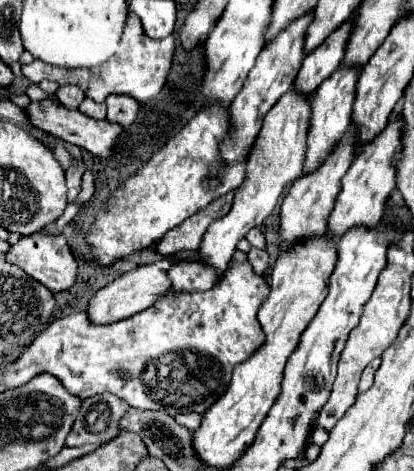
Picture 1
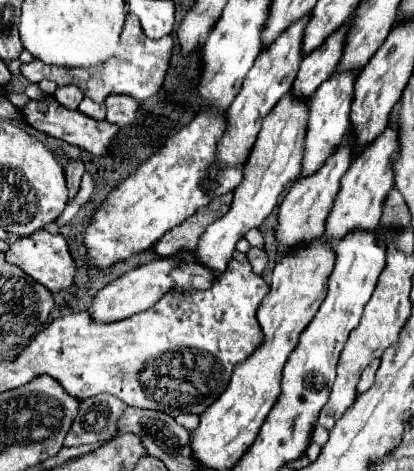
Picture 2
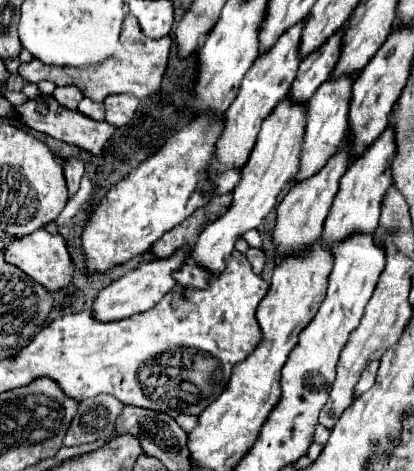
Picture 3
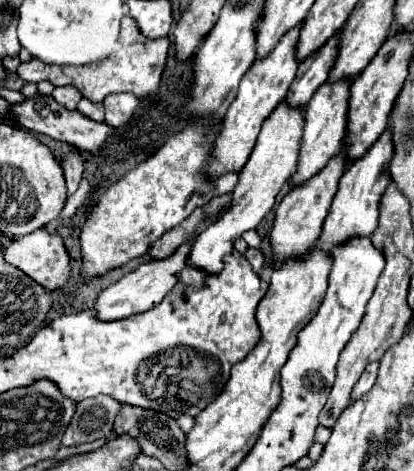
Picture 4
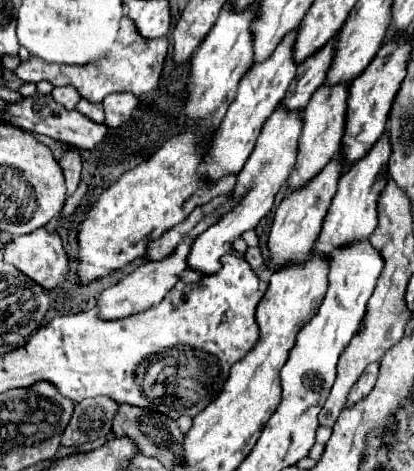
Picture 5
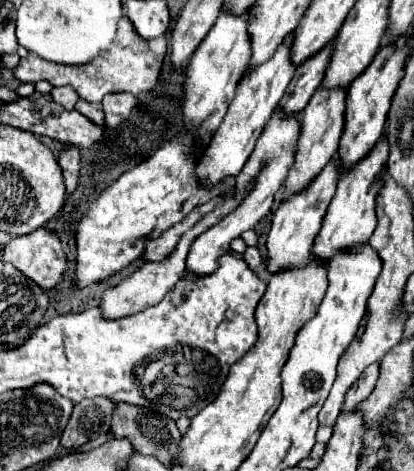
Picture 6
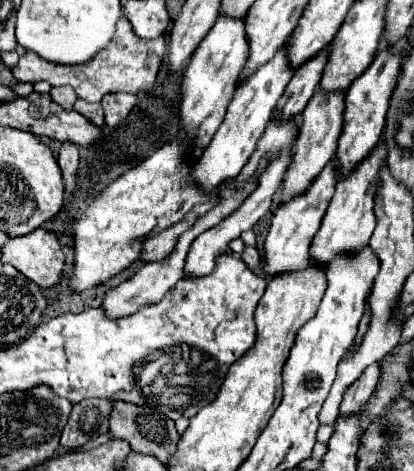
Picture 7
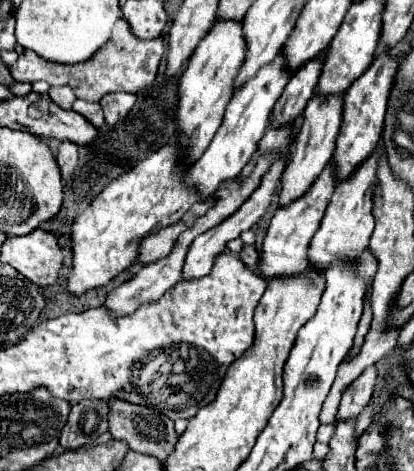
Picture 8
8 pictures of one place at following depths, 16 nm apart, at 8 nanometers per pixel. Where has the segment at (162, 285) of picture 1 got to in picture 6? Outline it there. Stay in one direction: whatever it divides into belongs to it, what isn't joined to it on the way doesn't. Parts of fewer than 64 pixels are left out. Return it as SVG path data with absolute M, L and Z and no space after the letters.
M230 190L230 192L226 192L226 202L224 202L224 204L220 204L216 210L212 210L210 214L206 214L188 234L182 236L182 240L180 240L180 244L176 246L176 250L172 252L172 256L168 256L168 258L164 258L164 260L160 260L160 262L144 262L134 274L126 276L118 286L108 288L108 290L102 294L100 304L98 304L102 316L104 316L106 320L110 320L110 318L112 318L112 320L114 320L114 318L124 318L124 316L132 316L132 314L136 314L136 312L140 312L140 310L144 310L144 308L150 308L150 306L158 304L158 302L164 298L164 294L166 294L168 290L172 290L174 284L182 278L182 272L186 270L186 254L188 254L190 244L194 242L194 238L200 236L200 234L202 234L204 230L208 230L210 226L214 226L216 220L220 222L222 216L226 216L230 210L234 210L234 206L238 206L238 198L236 198L234 192Z

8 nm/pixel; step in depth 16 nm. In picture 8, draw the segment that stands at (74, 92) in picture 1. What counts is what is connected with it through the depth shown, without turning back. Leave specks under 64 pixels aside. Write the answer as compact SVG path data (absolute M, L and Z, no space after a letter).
M60 86L60 88L50 88L50 98L52 102L56 102L58 106L62 106L64 110L72 110L72 104L76 100L76 94L72 92L72 88L68 86Z

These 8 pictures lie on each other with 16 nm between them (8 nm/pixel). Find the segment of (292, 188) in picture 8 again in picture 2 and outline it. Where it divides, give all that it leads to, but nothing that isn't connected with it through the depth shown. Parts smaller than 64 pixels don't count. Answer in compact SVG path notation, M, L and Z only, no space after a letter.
M358 70L334 72L312 94L312 98L310 98L310 118L308 118L308 138L306 138L304 164L302 164L302 174L300 176L310 176L310 172L316 172L316 168L320 168L324 164L324 160L336 150L336 144L340 144L344 132L348 132L356 76L358 76Z

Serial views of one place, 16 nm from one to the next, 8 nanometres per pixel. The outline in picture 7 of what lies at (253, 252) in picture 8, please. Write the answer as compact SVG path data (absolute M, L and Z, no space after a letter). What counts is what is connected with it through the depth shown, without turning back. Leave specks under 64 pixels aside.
M246 246L246 250L242 252L242 258L244 258L244 262L248 264L250 270L256 270L262 262L262 256L260 256L258 248L254 248L254 246Z

